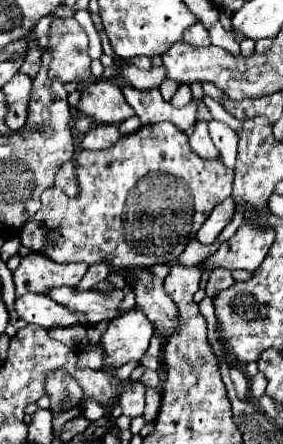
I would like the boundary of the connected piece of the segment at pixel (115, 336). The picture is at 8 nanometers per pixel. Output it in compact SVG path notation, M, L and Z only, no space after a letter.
M130 310L120 318L114 318L100 340L104 350L104 366L120 368L128 362L140 360L148 350L152 334L154 328L142 310Z

